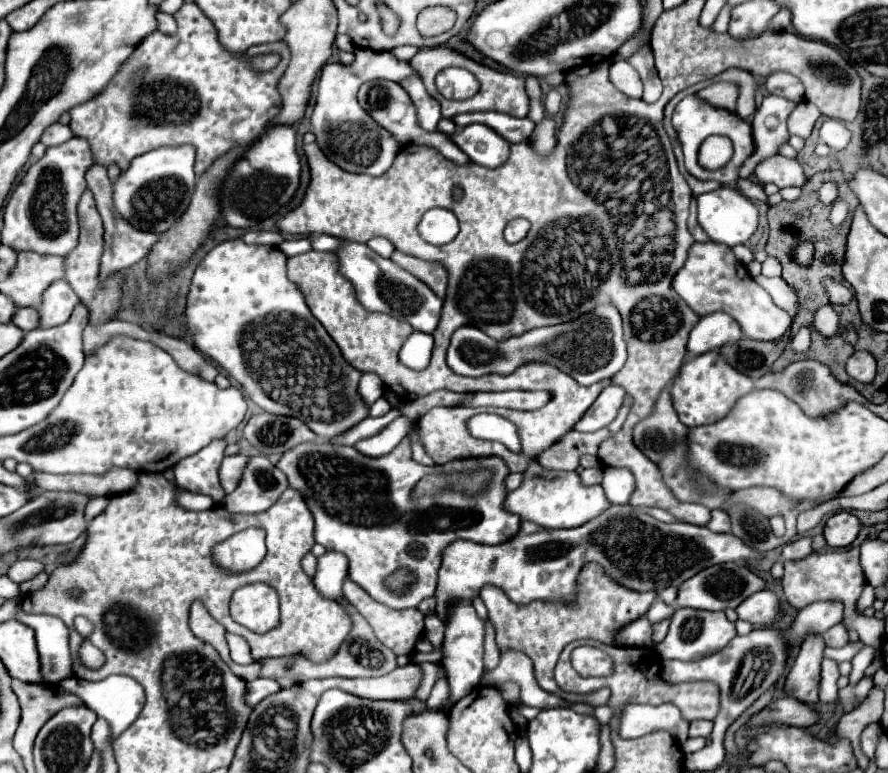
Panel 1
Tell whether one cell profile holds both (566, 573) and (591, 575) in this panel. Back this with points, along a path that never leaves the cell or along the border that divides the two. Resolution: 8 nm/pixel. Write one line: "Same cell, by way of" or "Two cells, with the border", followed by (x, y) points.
Two cells, with the border (572, 602), (576, 597), (578, 574), (581, 573), (583, 565), (587, 563), (595, 562), (597, 565), (601, 565), (604, 572), (618, 582)

